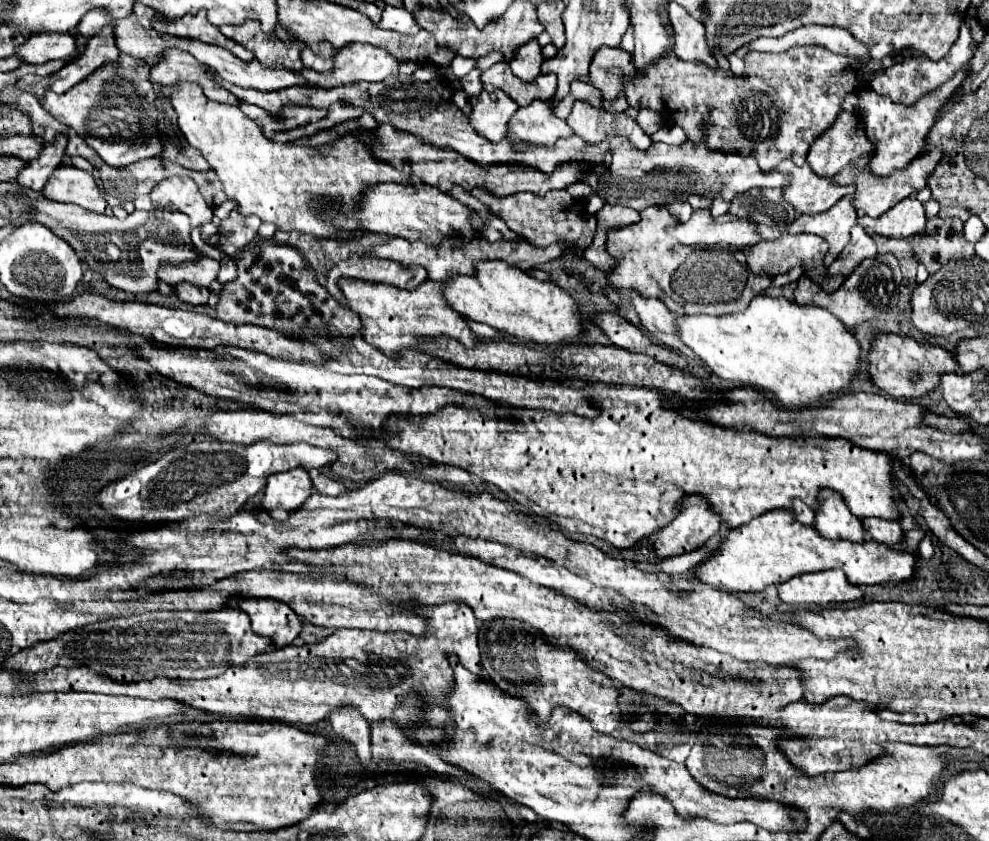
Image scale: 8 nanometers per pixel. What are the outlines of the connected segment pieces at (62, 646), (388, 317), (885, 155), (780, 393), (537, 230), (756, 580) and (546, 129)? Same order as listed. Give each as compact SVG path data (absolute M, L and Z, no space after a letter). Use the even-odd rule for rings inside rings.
M239 609L201 613L199 617L193 617L193 625L183 615L165 615L159 619L157 613L143 613L111 619L105 623L93 623L83 629L63 633L57 637L57 641L47 641L33 645L33 649L23 649L17 653L17 657L5 661L5 667L17 669L19 673L39 673L41 669L53 665L89 665L93 669L99 669L99 673L109 673L113 679L121 681L153 679L157 675L195 679L195 673L205 663L245 665L245 661L249 661L253 655L265 653L269 649L273 649L269 637L253 633L249 615Z
M341 279L337 281L349 309L359 315L363 323L361 337L381 349L383 353L389 353L389 357L397 357L399 349L405 347L417 347L417 337L427 335L427 337L437 337L437 335L447 335L455 337L463 345L475 345L475 335L463 321L463 317L449 307L449 303L443 299L441 293L441 283L437 281L423 281L419 287L413 291L409 289L397 289L393 285L373 285L369 281L361 279Z
M969 65L961 67L953 79L945 81L943 85L939 85L935 91L927 93L925 97L921 97L915 105L897 105L893 101L889 101L883 95L877 95L873 89L863 87L857 91L859 97L859 113L867 125L867 137L875 143L877 151L871 157L871 169L877 175L885 175L891 173L893 169L901 169L901 165L907 165L909 161L913 161L913 157L921 155L927 149L927 135L931 131L931 127L935 125L939 113L945 109L945 105L949 105L949 101L953 99L953 95L963 87L963 81L969 75Z
M757 295L745 311L733 315L681 315L675 319L681 341L721 379L737 381L745 387L771 393L787 409L799 409L801 405L815 405L825 395L837 395L851 383L859 367L859 343L853 333L827 309L817 305L797 305L785 297Z
M473 189L471 195L479 199L483 205L487 205L493 215L503 219L511 231L515 231L517 235L521 235L529 243L551 245L551 243L563 241L563 243L589 245L593 239L595 223L597 223L595 215L589 215L585 211L583 203L577 201L575 197L571 197L565 189L563 191L551 191L543 197L533 195L533 193L515 193L509 197L497 197L497 195L489 193L487 189Z
M777 509L733 529L721 541L719 551L695 569L695 575L701 583L731 591L763 591L769 585L779 585L795 575L809 573L811 569L843 569L853 585L881 585L911 579L917 561L917 555L895 551L877 541L851 543L825 539L817 529L799 523L791 509Z
M533 101L513 115L513 125L509 125L507 135L519 137L525 143L551 147L557 139L573 135L573 129L567 125L567 121L557 119L549 111L547 103Z

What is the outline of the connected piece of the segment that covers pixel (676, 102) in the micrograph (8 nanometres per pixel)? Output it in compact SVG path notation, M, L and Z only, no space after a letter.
M661 9L661 23L667 29L667 35L673 39L671 47L657 57L651 65L647 65L645 75L637 73L633 81L625 81L625 91L629 105L637 107L665 107L665 115L679 125L689 141L701 143L705 139L709 149L721 149L725 153L736 153L742 157L752 154L759 161L759 167L769 171L775 169L783 159L791 159L795 165L803 165L809 153L811 143L815 137L819 137L841 111L841 101L845 93L857 91L859 85L855 85L855 77L845 77L849 73L849 61L843 55L833 55L825 47L797 47L782 53L749 51L745 55L747 65L755 65L759 69L759 75L725 75L721 71L711 71L709 65L703 61L681 61L675 51L675 31L671 27L671 19L665 9Z

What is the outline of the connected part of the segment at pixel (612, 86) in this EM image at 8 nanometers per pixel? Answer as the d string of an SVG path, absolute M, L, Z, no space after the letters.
M609 47L597 49L589 67L589 83L593 83L605 99L615 99L617 93L623 89L623 81L629 77L635 77L631 53Z

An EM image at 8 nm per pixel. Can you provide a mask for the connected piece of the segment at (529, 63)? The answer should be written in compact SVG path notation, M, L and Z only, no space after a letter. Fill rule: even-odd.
M537 39L519 45L519 47L515 49L513 61L509 63L511 71L513 71L517 77L521 77L523 81L533 81L533 79L541 73L541 63L545 61L541 49L543 49L543 47L539 45Z

